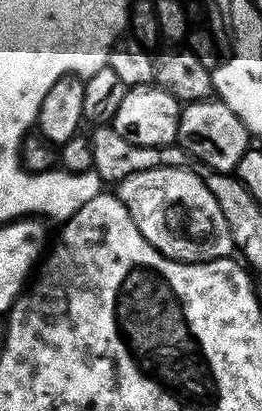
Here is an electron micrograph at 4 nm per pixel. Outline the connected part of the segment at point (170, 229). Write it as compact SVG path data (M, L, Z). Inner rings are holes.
M185 166L139 170L139 174L131 174L131 178L123 178L116 185L115 195L127 206L139 234L167 258L184 264L206 264L232 257L235 232L227 226L215 194L207 190L192 167L181 167Z

